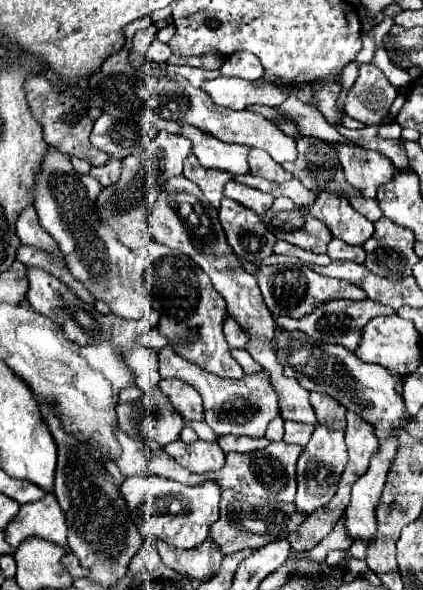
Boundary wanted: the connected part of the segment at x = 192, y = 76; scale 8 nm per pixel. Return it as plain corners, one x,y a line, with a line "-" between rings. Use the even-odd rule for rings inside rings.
168,65
170,71
186,77
194,87
202,85
202,79
214,79
216,75
220,75
218,71
204,71
204,69
196,69
196,67
186,67
186,65

